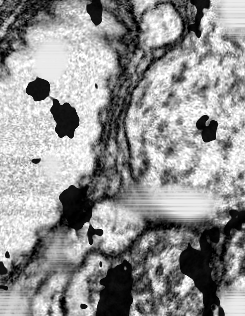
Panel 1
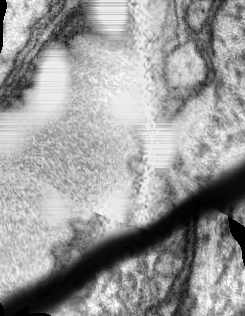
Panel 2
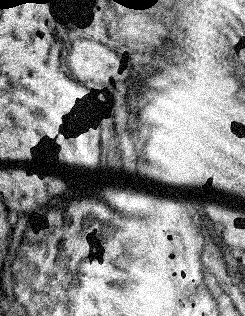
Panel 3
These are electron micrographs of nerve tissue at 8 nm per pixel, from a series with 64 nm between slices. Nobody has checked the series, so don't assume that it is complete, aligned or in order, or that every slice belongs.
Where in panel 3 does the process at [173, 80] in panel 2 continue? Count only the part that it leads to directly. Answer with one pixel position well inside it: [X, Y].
[91, 61]

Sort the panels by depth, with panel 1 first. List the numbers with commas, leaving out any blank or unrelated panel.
1, 2, 3

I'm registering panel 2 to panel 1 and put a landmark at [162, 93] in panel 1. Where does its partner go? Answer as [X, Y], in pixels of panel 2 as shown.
[211, 142]

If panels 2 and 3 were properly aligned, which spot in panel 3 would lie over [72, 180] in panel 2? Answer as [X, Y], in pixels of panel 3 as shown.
[211, 166]

